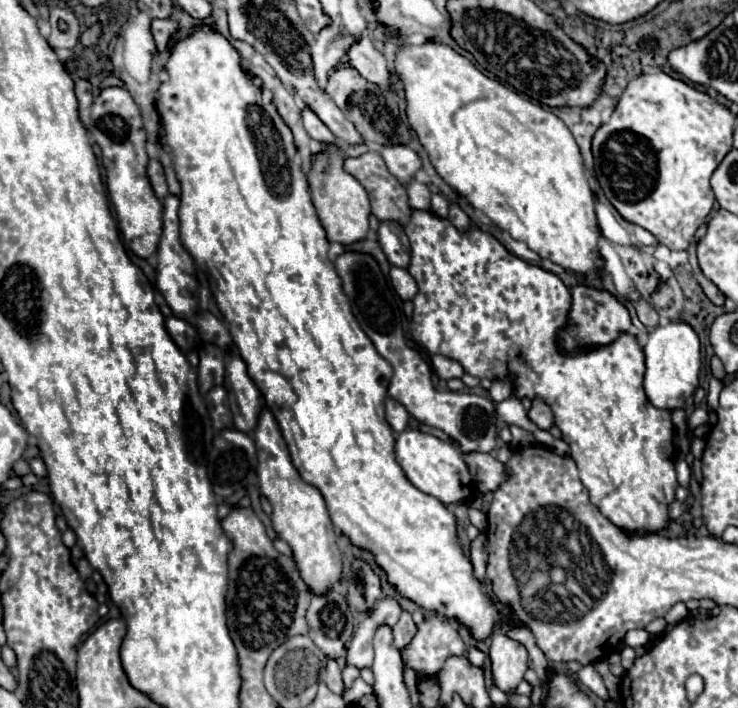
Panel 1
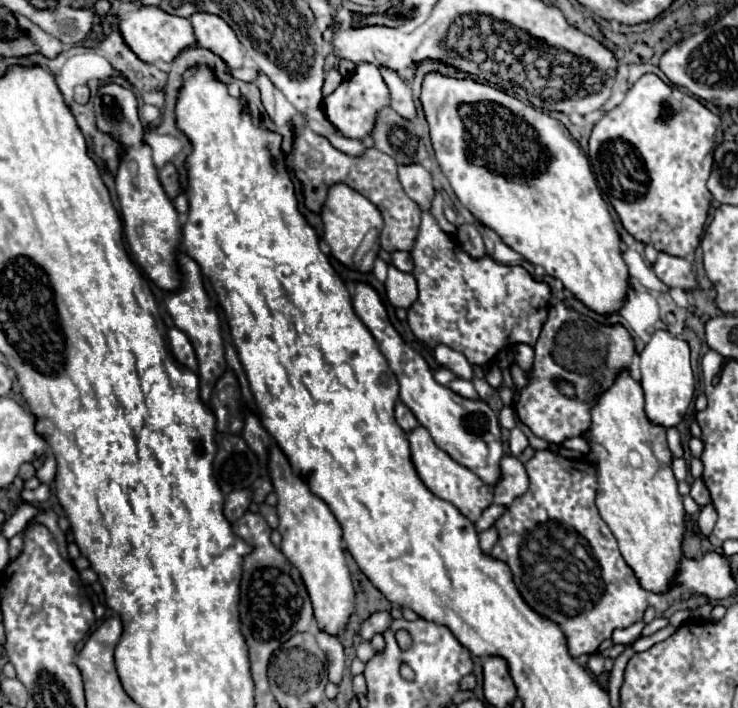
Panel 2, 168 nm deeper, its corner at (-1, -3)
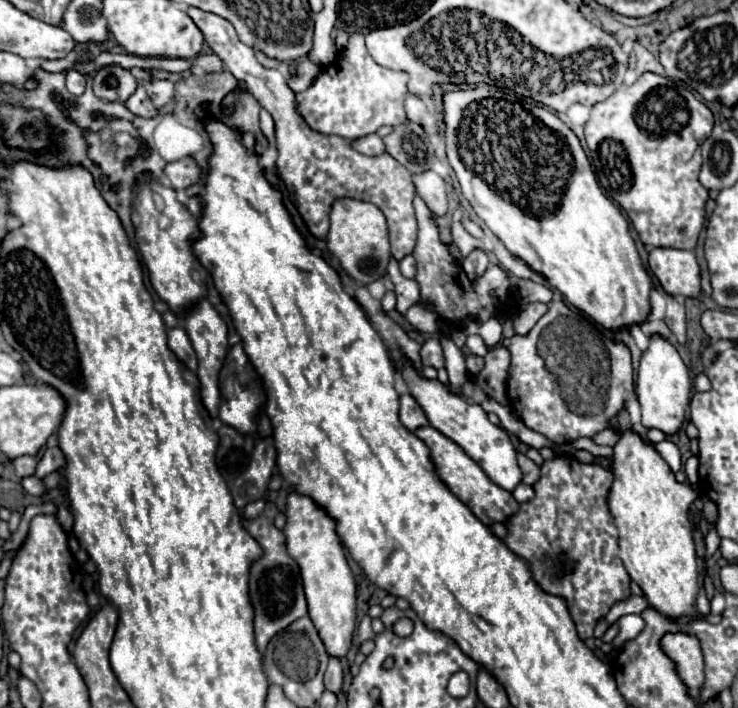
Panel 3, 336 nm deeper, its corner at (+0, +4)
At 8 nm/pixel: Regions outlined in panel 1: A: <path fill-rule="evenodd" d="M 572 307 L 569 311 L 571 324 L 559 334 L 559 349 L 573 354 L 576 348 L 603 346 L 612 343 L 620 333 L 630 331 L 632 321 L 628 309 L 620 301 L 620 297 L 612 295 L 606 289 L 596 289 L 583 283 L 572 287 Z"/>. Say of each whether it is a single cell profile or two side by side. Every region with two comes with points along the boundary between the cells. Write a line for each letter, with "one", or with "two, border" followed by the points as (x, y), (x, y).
A: one

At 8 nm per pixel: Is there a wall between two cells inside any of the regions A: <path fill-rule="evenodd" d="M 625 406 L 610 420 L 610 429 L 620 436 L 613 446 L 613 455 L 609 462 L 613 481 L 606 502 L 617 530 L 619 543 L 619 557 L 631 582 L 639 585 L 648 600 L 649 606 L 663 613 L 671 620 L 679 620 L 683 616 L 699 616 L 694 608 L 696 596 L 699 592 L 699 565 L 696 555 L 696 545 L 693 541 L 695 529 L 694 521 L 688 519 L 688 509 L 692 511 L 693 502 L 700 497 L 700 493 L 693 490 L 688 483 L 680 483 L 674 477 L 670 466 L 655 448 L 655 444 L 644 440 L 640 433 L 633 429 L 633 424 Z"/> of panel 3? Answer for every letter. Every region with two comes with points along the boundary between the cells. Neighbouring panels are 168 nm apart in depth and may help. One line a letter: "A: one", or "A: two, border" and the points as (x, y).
A: one

